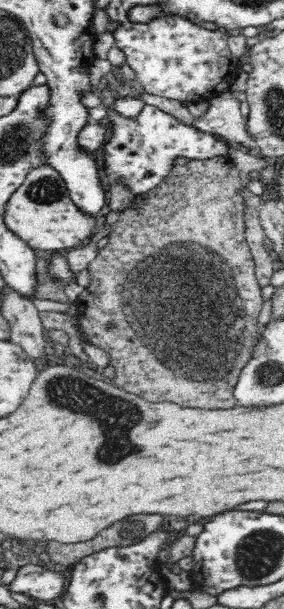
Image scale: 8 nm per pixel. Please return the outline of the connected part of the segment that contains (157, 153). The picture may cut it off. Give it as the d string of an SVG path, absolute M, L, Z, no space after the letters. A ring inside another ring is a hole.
M144 105L137 122L122 117L116 110L105 111L111 121L113 134L106 144L106 174L122 176L135 195L150 192L169 172L177 157L192 160L229 157L242 148L238 143L187 127L175 117L152 105Z

